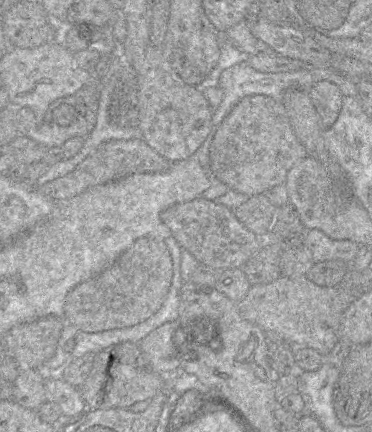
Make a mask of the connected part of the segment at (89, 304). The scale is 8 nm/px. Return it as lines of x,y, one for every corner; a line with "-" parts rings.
141,237
113,265
68,293
63,318
89,333
134,326
161,308
169,292
172,276
172,258
164,240

